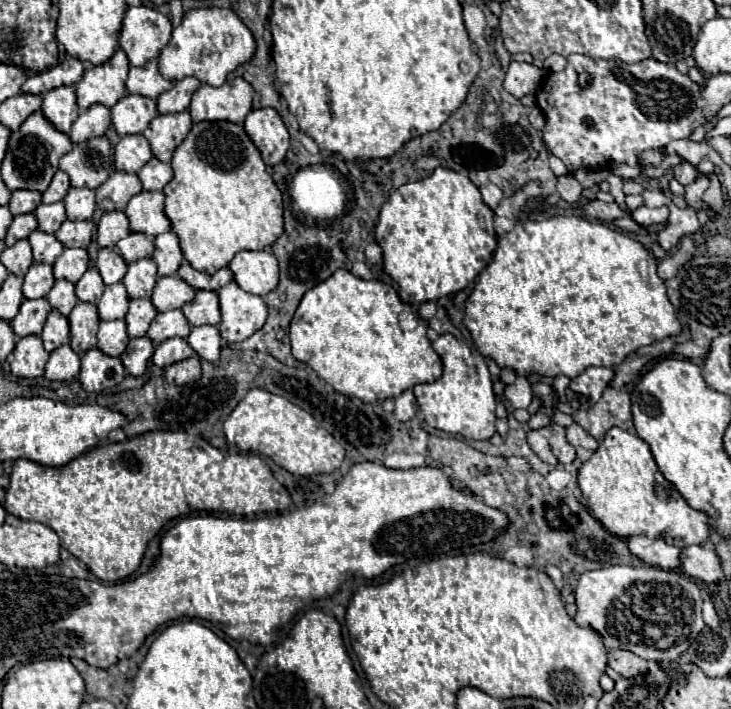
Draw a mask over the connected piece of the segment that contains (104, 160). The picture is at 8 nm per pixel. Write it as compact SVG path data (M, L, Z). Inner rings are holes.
M106 136L90 138L60 158L60 170L70 176L72 186L98 188L112 172L112 146Z

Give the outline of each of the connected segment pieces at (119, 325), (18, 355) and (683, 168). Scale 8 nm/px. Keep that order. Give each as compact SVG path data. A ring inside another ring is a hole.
M124 320L100 322L98 330L98 348L108 356L120 356L128 344L128 332Z
M24 336L20 342L16 342L14 348L14 360L10 368L14 368L14 376L20 378L36 378L44 374L44 366L48 362L48 352L42 346L40 336Z
M682 162L678 166L674 166L674 178L682 184L682 186L688 186L696 180L696 168L688 162Z

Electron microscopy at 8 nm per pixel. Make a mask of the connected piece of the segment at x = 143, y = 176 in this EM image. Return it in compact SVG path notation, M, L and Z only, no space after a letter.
M152 158L148 164L144 164L138 172L142 186L146 190L162 190L174 176L172 166L166 162L160 162L158 158Z

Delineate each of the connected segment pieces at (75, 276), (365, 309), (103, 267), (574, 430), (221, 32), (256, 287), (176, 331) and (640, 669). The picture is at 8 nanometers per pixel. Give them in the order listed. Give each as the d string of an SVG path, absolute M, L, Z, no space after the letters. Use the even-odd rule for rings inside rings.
M66 248L54 262L54 276L58 280L64 278L70 282L78 282L88 268L88 260L90 258L84 248Z
M340 268L328 280L308 290L300 300L300 306L290 322L292 354L296 360L306 362L334 390L346 396L360 398L362 402L382 402L386 398L396 398L416 384L434 382L442 376L442 360L426 336L428 324L418 318L416 330L404 332L398 326L398 314L404 310L418 314L414 306L400 300L398 292L390 284L380 280L362 280Z
M100 248L98 250L98 264L96 264L104 284L114 284L120 282L126 274L126 262L124 258L112 250L112 248Z
M574 422L570 428L566 428L566 440L568 440L574 448L578 448L578 446L588 448L588 450L596 450L596 448L598 448L598 442L596 442L582 426L578 426L576 422Z
M192 8L184 14L180 26L174 28L170 42L162 48L158 66L160 74L172 82L186 76L196 76L200 82L222 86L230 72L234 72L240 64L252 60L254 52L254 36L232 8Z
M242 250L232 262L230 270L238 286L250 294L264 296L278 286L278 260L270 250Z
M168 310L168 312L158 312L156 318L150 324L148 330L148 338L158 344L162 340L180 336L186 338L190 334L190 322L186 320L186 316L182 314L182 310Z
M612 650L608 658L608 666L614 668L622 678L632 678L648 670L646 660L628 650Z

